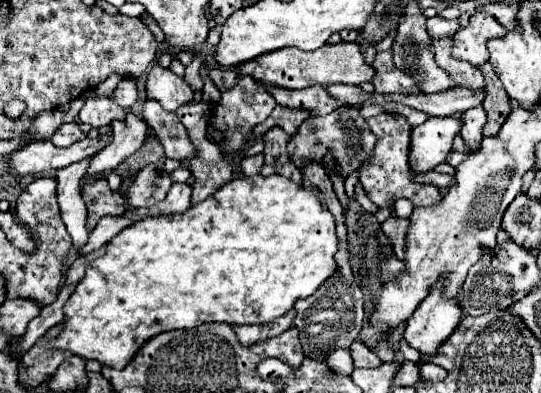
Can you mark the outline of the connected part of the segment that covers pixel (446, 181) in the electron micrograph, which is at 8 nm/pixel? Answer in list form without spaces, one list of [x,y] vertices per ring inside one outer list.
[[[431,171],[427,175],[417,175],[417,181],[431,181],[435,185],[439,185],[441,189],[449,189],[453,183],[455,183],[455,177],[453,175],[447,175],[447,173],[437,173],[437,171]]]

